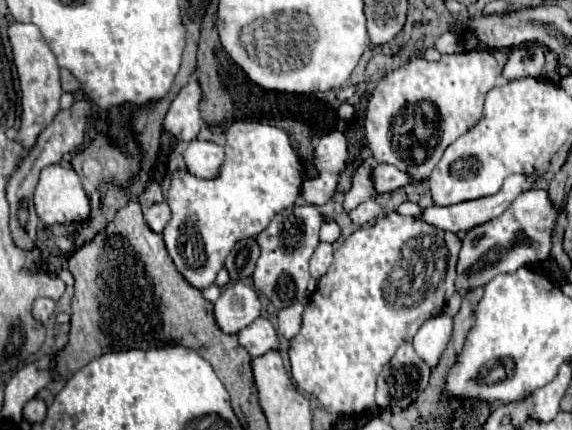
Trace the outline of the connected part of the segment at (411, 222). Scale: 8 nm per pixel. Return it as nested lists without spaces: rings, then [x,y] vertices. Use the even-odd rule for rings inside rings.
[[[390,212],[372,226],[364,224],[352,232],[334,252],[334,262],[320,278],[302,316],[302,330],[290,340],[292,376],[298,388],[314,394],[328,412],[354,414],[374,408],[376,376],[390,362],[400,344],[410,342],[416,330],[432,316],[442,314],[456,286],[456,258],[460,238],[420,218]]]

